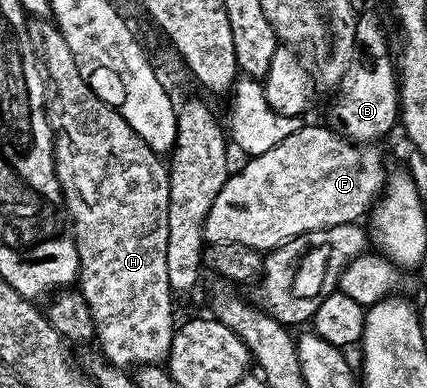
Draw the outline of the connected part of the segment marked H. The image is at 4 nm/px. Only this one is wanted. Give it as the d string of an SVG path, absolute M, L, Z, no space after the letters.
M38 19L33 22L33 32L38 32L37 40L40 42L40 61L44 66L44 77L52 90L52 97L58 100L58 105L62 108L62 113L51 112L49 114L50 127L54 131L54 166L58 172L58 182L62 188L62 200L66 203L66 210L70 212L70 220L74 223L74 242L78 244L78 268L80 270L80 292L88 303L92 311L94 320L94 332L96 334L97 344L102 344L100 350L101 356L105 358L111 366L117 367L123 371L129 370L129 365L141 367L143 365L157 365L165 362L170 355L170 344L174 338L176 321L174 322L174 300L175 294L170 288L168 279L168 199L170 198L170 174L163 158L159 154L153 153L128 127L128 123L120 116L117 109L102 102L92 90L88 83L81 78L80 71L72 57L71 48L64 41L64 35L59 31L55 22L50 19Z

